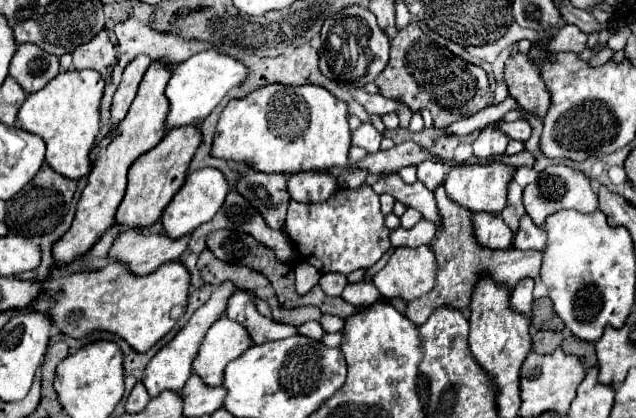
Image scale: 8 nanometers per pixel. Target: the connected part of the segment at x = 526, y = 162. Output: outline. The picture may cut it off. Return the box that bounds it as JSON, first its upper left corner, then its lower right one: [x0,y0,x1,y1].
[498,150,536,168]

